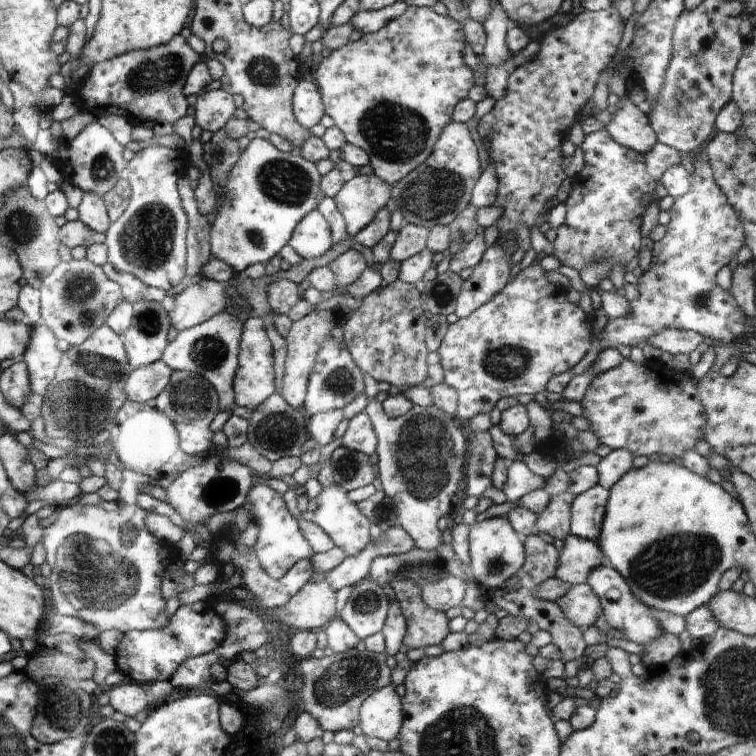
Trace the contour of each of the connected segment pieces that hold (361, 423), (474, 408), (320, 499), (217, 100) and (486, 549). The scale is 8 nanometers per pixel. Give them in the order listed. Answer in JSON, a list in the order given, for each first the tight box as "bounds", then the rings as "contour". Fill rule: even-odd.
[{"bounds":[342,411,377,457],"contour":[[[364,411],[356,414],[348,422],[348,428],[342,436],[342,445],[348,449],[365,453],[368,457],[377,451],[377,434],[368,414]]]},{"bounds":[436,259,591,423],"contour":[[[540,259],[535,261],[532,265],[520,270],[520,272],[516,274],[516,277],[513,278],[512,282],[508,284],[498,296],[475,311],[473,315],[460,319],[455,324],[449,324],[441,346],[436,351],[441,368],[443,369],[443,382],[457,391],[457,410],[454,416],[456,416],[458,420],[463,420],[464,423],[468,423],[470,419],[478,414],[490,413],[492,408],[494,408],[503,398],[517,397],[524,394],[532,396],[539,392],[544,393],[547,390],[548,382],[552,379],[552,376],[557,376],[575,367],[578,362],[584,358],[586,350],[591,348],[591,322],[586,322],[586,320],[584,320],[585,314],[581,308],[574,306],[574,304],[570,304],[570,302],[566,300],[562,288],[556,288],[554,284],[550,284],[550,282],[546,280],[542,266],[536,266],[536,264],[539,263]]]},{"bounds":[313,484,371,557],"contour":[[[336,484],[322,488],[316,500],[313,522],[331,540],[335,547],[342,548],[346,557],[352,557],[361,552],[370,542],[369,534],[371,523],[368,518],[359,512],[356,503],[348,498],[348,494],[342,491]]]},{"bounds":[192,89,236,133],"contour":[[[223,89],[210,90],[193,100],[192,114],[202,131],[218,133],[236,111],[233,96]]]},{"bounds":[469,516,524,590],"contour":[[[506,516],[475,522],[469,528],[469,556],[472,578],[487,590],[496,590],[524,565],[524,544]]]}]

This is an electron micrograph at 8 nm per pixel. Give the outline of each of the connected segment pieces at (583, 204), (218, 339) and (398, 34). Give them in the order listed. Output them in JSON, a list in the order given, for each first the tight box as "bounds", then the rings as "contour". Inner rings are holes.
[{"bounds":[551,127,682,271],"contour":[[[606,127],[586,135],[579,148],[584,152],[585,166],[572,182],[572,192],[564,202],[567,214],[565,222],[557,229],[551,257],[577,271],[590,262],[605,260],[610,265],[619,263],[624,267],[640,250],[640,232],[636,230],[640,224],[632,226],[632,220],[644,216],[647,206],[656,201],[656,182],[671,167],[680,165],[682,156],[677,149],[660,142],[646,155],[635,152],[617,144]],[[642,194],[653,196],[645,206],[640,204]]]},{"bounds":[161,310,248,411],"contour":[[[230,310],[214,316],[205,323],[178,332],[178,336],[165,348],[161,360],[174,371],[197,373],[208,380],[221,398],[222,411],[235,407],[233,381],[238,368],[238,342],[248,315],[232,314]]]},{"bounds":[315,5,474,189],"contour":[[[408,5],[399,18],[376,33],[363,35],[356,42],[348,42],[332,51],[315,68],[325,114],[345,134],[349,144],[362,148],[368,154],[375,176],[389,189],[425,163],[442,130],[452,121],[454,106],[467,99],[474,84],[474,74],[464,64],[462,56],[465,36],[462,28],[449,15],[438,16],[433,8]]]}]

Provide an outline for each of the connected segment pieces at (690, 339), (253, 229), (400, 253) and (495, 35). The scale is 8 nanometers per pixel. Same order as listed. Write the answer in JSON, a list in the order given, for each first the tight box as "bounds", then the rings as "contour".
[{"bounds":[647,328,705,356],"contour":[[[666,328],[647,341],[647,344],[674,356],[677,354],[690,355],[697,346],[705,340],[700,333],[681,329]]]},{"bounds":[209,138,322,274],"contour":[[[254,138],[242,152],[240,160],[232,168],[222,194],[222,206],[216,210],[211,224],[209,244],[211,254],[228,264],[236,274],[242,274],[248,266],[266,265],[289,244],[298,224],[317,209],[318,194],[321,192],[322,176],[312,161],[306,161],[298,149],[280,152],[268,140]]]},{"bounds":[389,224,428,264],"contour":[[[406,224],[399,231],[398,239],[392,246],[389,259],[402,264],[408,258],[418,255],[424,248],[427,248],[428,236],[428,229]]]},{"bounds":[482,2,511,66],"contour":[[[492,2],[493,12],[483,23],[485,29],[485,46],[482,52],[488,66],[504,66],[504,63],[511,58],[508,49],[507,30],[511,26],[506,12],[498,2]]]}]

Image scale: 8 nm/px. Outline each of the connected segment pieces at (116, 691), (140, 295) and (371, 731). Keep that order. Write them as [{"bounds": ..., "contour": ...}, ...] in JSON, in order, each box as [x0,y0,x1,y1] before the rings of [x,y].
[{"bounds":[108,682,150,718],"contour":[[[123,682],[108,691],[110,706],[130,718],[136,718],[140,712],[148,708],[150,697],[141,686],[133,682]]]},{"bounds":[104,266,167,305],"contour":[[[104,266],[104,273],[113,282],[118,284],[120,291],[124,295],[124,300],[130,305],[134,305],[139,301],[162,303],[163,299],[167,296],[166,292],[161,289],[145,286],[132,274],[118,271],[115,267]]]},{"bounds":[358,684,403,742],"contour":[[[388,684],[362,702],[358,725],[366,738],[375,737],[389,742],[398,737],[403,713],[395,687]]]}]

